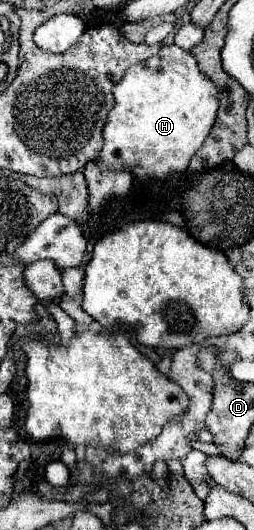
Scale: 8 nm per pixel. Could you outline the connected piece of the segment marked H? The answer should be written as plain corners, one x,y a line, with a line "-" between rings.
163,45
161,51
151,59
131,65
123,81
115,85
113,95
115,107
109,111
109,119
103,129
105,147
97,161
103,169
127,167
137,177
165,177
169,173
185,171
195,151
207,139
219,109
219,89
207,75
199,71
197,59
177,45

